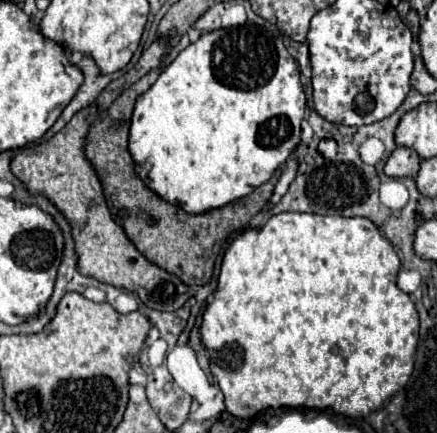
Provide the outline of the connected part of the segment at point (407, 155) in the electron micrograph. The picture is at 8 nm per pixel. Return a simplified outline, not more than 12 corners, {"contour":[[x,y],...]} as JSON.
{"contour":[[397,147],[385,161],[389,177],[415,177],[419,169],[413,149]]}

